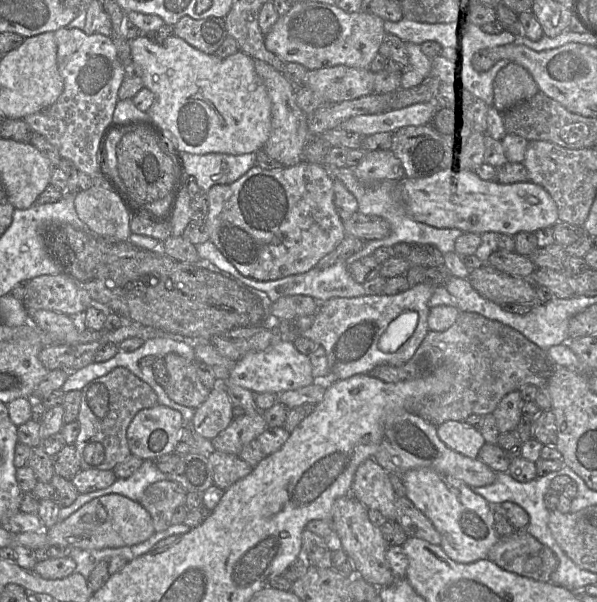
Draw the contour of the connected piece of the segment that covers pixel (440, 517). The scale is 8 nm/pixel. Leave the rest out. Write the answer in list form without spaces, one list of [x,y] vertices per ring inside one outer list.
[[[429,468],[409,470],[401,475],[401,479],[405,487],[405,497],[430,520],[438,531],[441,536],[440,547],[450,559],[458,563],[469,564],[487,558],[489,550],[500,538],[493,523],[492,509],[496,506],[490,505],[462,481],[439,474]]]

